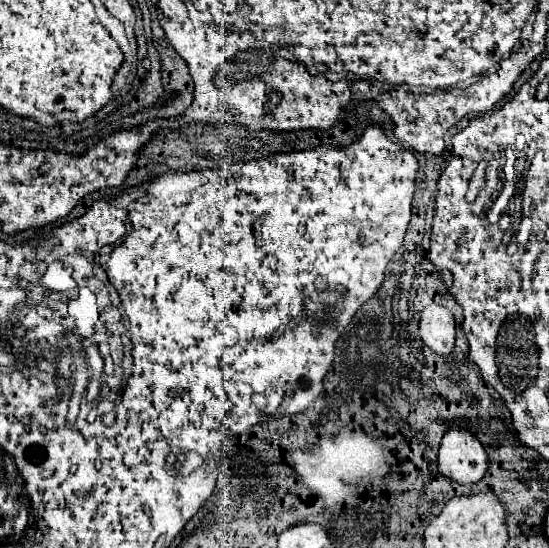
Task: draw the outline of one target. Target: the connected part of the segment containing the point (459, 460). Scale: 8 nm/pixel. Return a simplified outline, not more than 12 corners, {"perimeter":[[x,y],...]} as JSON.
{"perimeter":[[449,429],[439,475],[473,485],[487,453],[473,431]]}

